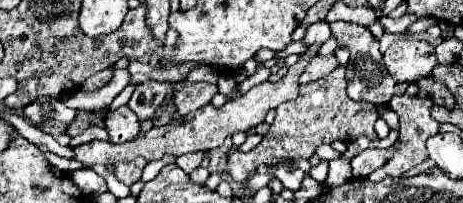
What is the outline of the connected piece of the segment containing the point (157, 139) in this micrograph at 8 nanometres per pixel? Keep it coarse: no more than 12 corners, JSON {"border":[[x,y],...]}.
{"border":[[310,46],[278,82],[262,82],[216,108],[206,104],[136,138],[86,142],[84,168],[210,150],[298,96]]}

